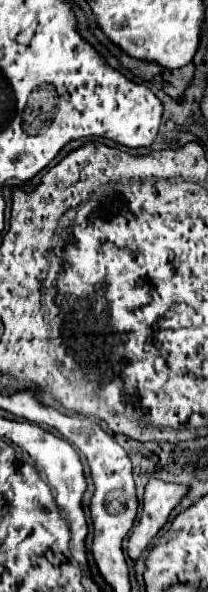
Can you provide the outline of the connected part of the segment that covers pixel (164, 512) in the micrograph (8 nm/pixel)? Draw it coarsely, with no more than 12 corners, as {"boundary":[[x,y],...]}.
{"boundary":[[150,480],[142,516],[128,538],[136,560],[168,522],[186,486]]}

